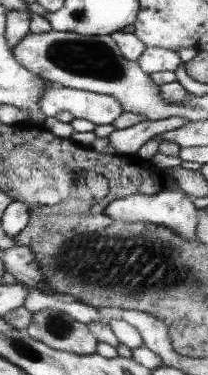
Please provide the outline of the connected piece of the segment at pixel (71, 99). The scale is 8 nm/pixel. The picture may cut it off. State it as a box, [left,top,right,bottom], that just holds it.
[38,82,124,126]

